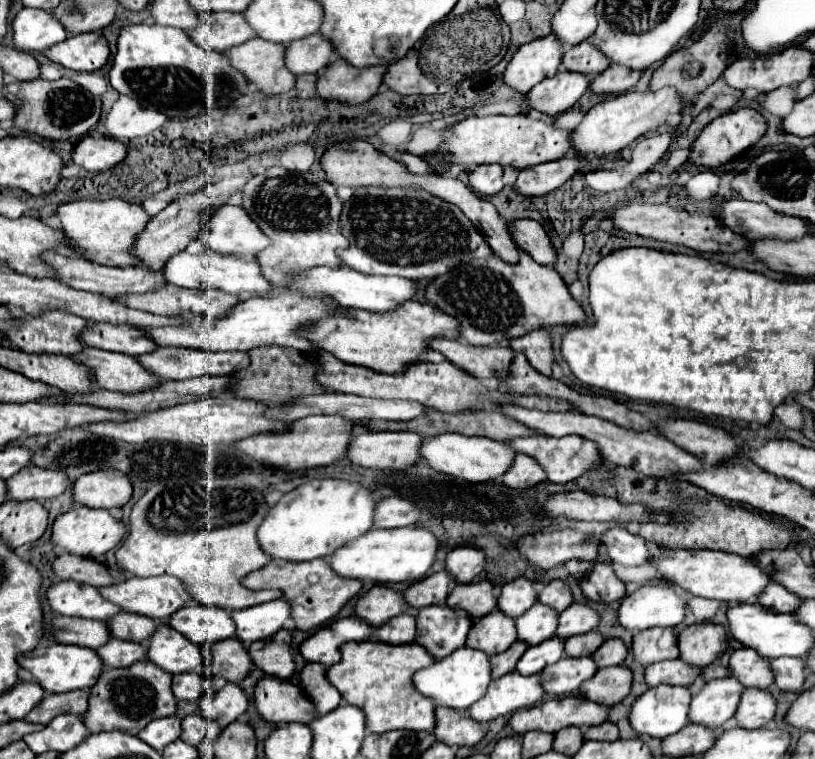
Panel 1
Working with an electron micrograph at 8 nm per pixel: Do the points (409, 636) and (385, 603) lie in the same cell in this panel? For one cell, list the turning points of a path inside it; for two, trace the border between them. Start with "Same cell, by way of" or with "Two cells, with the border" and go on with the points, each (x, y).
Two cells, with the border (373, 628), (381, 627), (385, 622), (397, 616), (397, 614), (402, 614), (409, 610)

